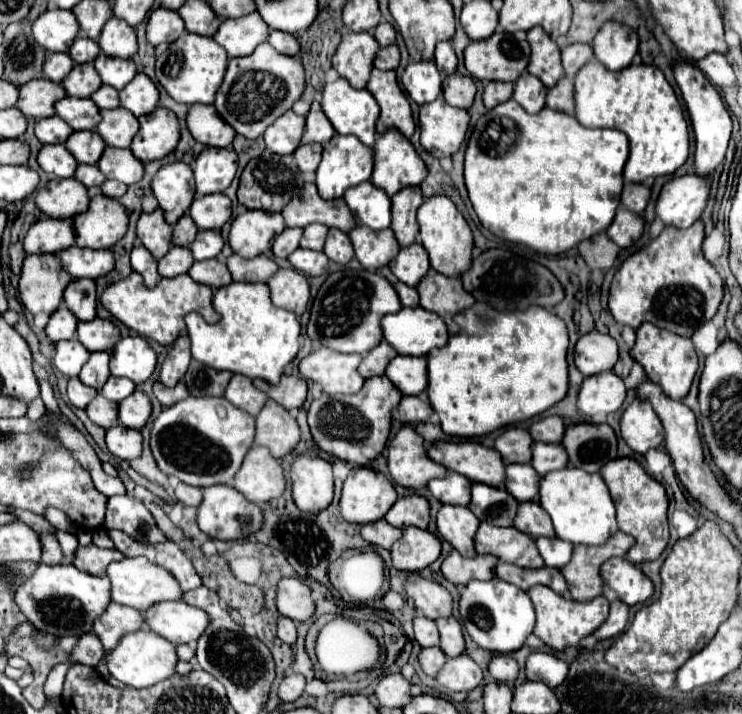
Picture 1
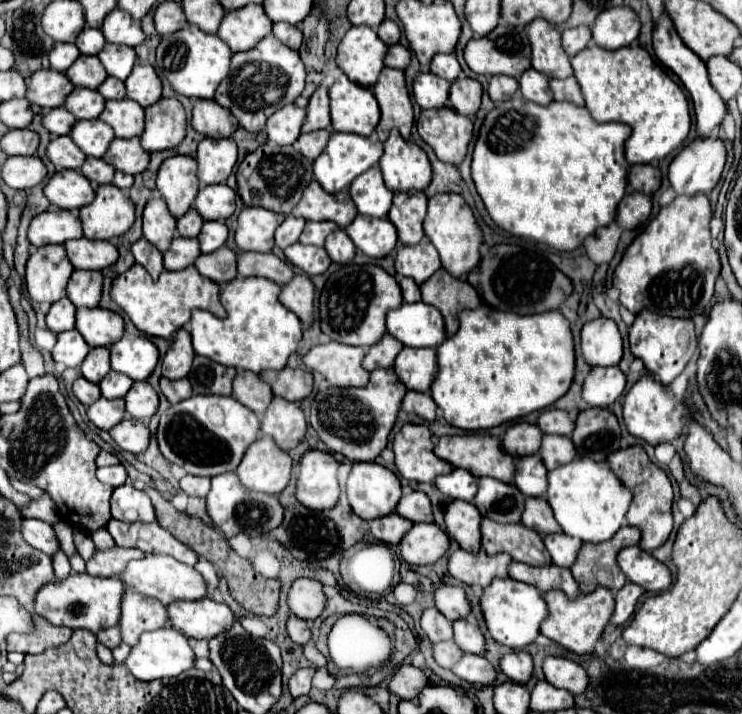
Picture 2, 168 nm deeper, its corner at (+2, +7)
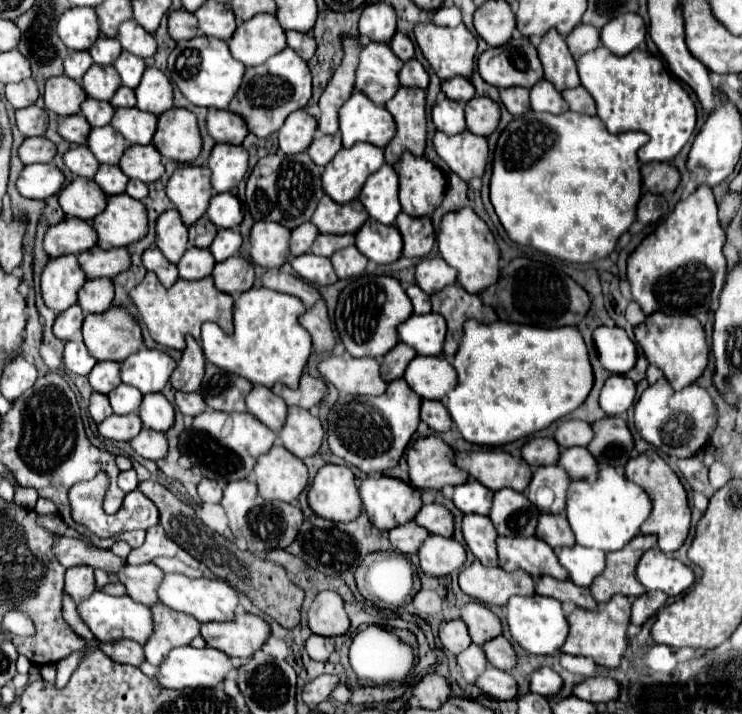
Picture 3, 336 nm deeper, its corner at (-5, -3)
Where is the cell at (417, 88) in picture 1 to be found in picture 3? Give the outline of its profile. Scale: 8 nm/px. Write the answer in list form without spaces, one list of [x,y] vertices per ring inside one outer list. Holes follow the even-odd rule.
[[[439,96],[433,110],[431,110],[433,124],[437,130],[443,130],[447,134],[459,134],[465,130],[465,116],[463,116],[463,104],[457,104],[455,100],[447,96]]]

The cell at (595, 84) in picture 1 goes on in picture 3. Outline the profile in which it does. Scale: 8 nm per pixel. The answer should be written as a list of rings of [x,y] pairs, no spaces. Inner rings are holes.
[[[599,46],[587,56],[577,60],[581,86],[593,96],[597,104],[597,116],[605,122],[611,134],[617,132],[645,132],[649,136],[647,146],[639,148],[639,160],[647,162],[671,162],[687,144],[695,130],[695,106],[679,80],[667,70],[661,58],[655,58],[647,50],[635,50],[627,56],[615,56],[607,48]]]

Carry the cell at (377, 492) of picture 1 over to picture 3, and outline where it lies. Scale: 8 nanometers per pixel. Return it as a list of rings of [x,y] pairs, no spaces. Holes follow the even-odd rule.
[[[369,474],[359,482],[363,510],[379,530],[391,530],[415,518],[421,508],[419,490],[385,474]]]

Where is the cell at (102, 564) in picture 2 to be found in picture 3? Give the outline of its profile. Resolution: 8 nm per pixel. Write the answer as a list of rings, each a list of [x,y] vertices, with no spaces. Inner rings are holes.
[[[141,564],[141,566],[123,566],[117,574],[117,580],[127,588],[127,594],[137,600],[143,602],[145,606],[151,606],[157,602],[157,586],[159,580],[163,578],[163,572],[153,564]]]

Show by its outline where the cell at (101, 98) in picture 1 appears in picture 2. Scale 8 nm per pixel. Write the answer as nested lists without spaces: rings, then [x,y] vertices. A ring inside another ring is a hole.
[[[108,76],[108,78],[100,84],[98,92],[100,92],[106,100],[110,100],[110,98],[114,98],[114,100],[122,100],[122,98],[126,96],[126,86],[124,86],[122,80]]]

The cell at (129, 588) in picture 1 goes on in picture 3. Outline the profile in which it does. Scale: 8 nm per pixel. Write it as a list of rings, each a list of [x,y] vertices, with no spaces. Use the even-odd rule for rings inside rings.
[[[165,574],[161,584],[159,584],[157,596],[169,608],[185,612],[199,622],[229,620],[237,610],[237,592],[225,580],[219,580],[219,578],[215,578],[215,580],[207,580],[207,578],[193,580],[193,578],[187,578],[183,574]]]

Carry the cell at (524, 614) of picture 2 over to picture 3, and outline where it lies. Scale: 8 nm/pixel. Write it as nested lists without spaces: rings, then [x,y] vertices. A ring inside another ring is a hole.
[[[511,596],[509,602],[505,604],[507,610],[507,626],[509,626],[509,634],[515,640],[517,646],[521,646],[523,650],[531,652],[531,654],[553,654],[561,648],[563,640],[567,638],[567,620],[561,608],[559,600],[551,600],[547,596]]]

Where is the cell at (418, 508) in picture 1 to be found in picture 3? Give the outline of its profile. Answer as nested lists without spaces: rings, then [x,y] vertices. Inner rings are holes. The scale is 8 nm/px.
[[[441,504],[421,506],[421,510],[415,516],[415,522],[431,534],[439,534],[439,536],[447,536],[447,538],[453,534],[453,516]]]

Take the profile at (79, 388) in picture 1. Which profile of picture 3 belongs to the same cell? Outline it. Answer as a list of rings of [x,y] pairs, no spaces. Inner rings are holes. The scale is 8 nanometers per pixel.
[[[93,392],[91,394],[91,402],[89,402],[89,412],[93,416],[93,420],[99,424],[101,420],[105,420],[113,410],[109,406],[109,400],[105,394],[99,394],[99,392]]]

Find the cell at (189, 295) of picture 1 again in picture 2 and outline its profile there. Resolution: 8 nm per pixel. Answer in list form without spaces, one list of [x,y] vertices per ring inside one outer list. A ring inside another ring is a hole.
[[[134,264],[128,272],[120,274],[110,290],[112,300],[130,316],[134,326],[148,334],[148,336],[160,336],[160,338],[172,338],[174,332],[190,322],[190,312],[194,308],[202,308],[212,312],[218,318],[226,316],[224,306],[220,304],[220,286],[208,278],[204,278],[194,266],[188,266],[180,272],[168,272],[164,270],[160,278],[154,282],[150,274],[144,270],[144,266]]]

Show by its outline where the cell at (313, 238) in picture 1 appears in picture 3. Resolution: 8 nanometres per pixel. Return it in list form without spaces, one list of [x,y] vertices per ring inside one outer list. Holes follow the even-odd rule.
[[[319,234],[311,246],[311,252],[319,256],[331,256],[339,248],[347,248],[351,244],[355,244],[353,234]]]

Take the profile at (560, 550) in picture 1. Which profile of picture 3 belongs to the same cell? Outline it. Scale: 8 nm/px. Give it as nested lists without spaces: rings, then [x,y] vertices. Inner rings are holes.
[[[575,544],[569,548],[557,548],[555,554],[561,566],[569,572],[569,580],[583,588],[589,588],[593,578],[605,568],[605,554],[595,548],[583,548]]]

